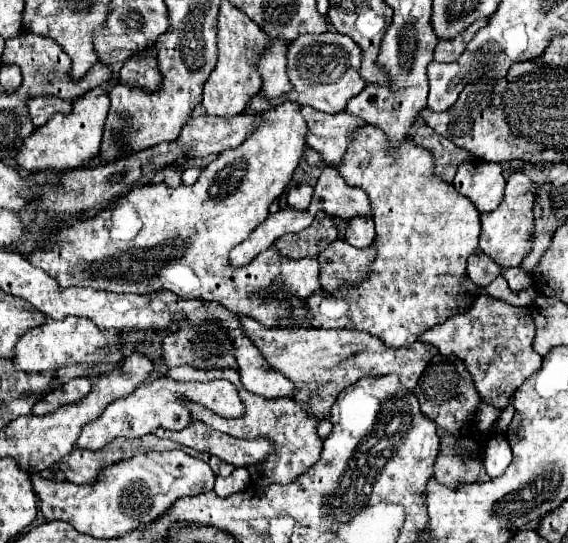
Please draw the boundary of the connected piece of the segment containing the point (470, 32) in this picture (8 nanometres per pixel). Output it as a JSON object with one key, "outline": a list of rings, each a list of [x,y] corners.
{"outline":[[[477,19],[455,39],[439,39],[439,43],[435,47],[435,61],[441,61],[441,63],[455,61],[465,51],[465,45],[473,39],[473,35],[479,31],[479,27],[483,27],[485,23],[487,23],[487,19]]]}

